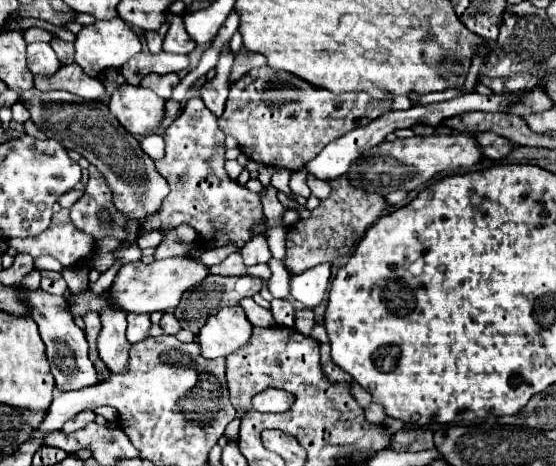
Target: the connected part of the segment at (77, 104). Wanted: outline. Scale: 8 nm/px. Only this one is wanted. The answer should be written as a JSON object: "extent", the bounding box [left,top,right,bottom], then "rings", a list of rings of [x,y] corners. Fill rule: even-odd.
{"extent":[18,88,168,242],"rings":[[[36,88],[22,92],[18,100],[26,104],[32,114],[32,122],[48,138],[60,140],[60,144],[68,150],[78,150],[104,174],[104,178],[108,178],[116,208],[120,208],[130,218],[128,232],[130,242],[134,242],[136,222],[144,218],[144,214],[156,212],[162,198],[168,194],[168,184],[164,182],[164,178],[160,178],[160,174],[156,174],[154,160],[142,152],[138,138],[128,134],[128,130],[124,130],[120,122],[116,122],[116,118],[108,112],[108,106],[102,102],[82,100],[70,92],[40,92]]]}

